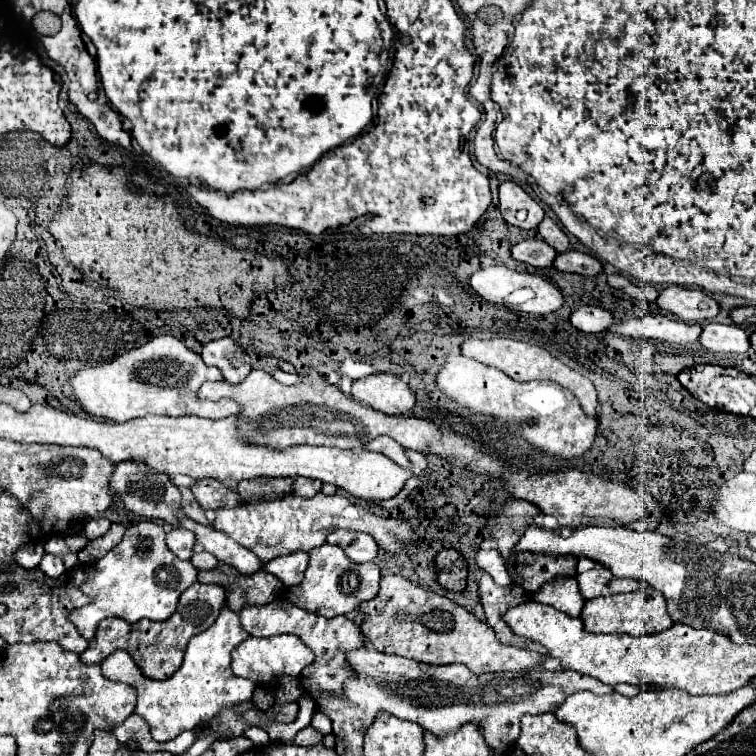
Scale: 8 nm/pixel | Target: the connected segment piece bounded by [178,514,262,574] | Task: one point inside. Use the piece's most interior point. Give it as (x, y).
(225, 549)

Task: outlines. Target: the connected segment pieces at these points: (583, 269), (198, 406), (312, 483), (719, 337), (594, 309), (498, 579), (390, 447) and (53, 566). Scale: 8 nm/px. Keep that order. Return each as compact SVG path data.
M564 252L554 260L554 268L562 270L562 272L574 272L574 274L582 274L582 276L596 276L602 272L602 264L600 260L596 260L590 254L584 252Z
M156 336L140 348L134 348L120 358L102 366L90 366L76 372L70 378L70 386L84 412L102 416L114 422L126 422L146 414L186 416L196 414L202 418L226 418L240 412L240 404L230 398L208 402L196 396L198 388L206 382L224 380L222 372L214 366L206 366L202 356L192 352L174 336Z
M294 478L294 484L292 484L292 492L296 496L304 496L304 498L318 494L320 488L322 488L320 480L308 480L308 478Z
M706 324L700 344L708 350L724 354L744 354L752 346L748 332L736 324Z
M584 306L584 308L578 308L576 312L572 312L570 322L574 328L578 328L582 332L604 332L612 326L614 316L612 316L612 312L608 312L600 306Z
M480 550L476 556L478 568L488 572L498 586L510 586L512 578L504 566L504 558L500 556L498 550Z
M378 436L370 444L366 444L366 450L374 450L374 452L380 452L380 454L402 454L404 452L400 448L400 444L396 444L396 440L392 440L388 436Z
M44 554L44 558L40 560L40 568L44 574L48 574L50 578L58 578L60 574L64 574L64 562L60 556L52 556L52 554Z

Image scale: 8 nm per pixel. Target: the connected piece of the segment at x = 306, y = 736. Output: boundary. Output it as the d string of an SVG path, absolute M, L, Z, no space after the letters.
M306 726L304 730L300 730L300 732L294 736L294 742L292 742L292 744L296 744L296 746L310 746L310 744L322 742L322 738L324 738L324 736L322 736L316 728Z

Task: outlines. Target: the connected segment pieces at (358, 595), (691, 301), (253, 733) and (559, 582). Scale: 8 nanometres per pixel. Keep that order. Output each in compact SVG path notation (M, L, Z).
M324 542L320 548L314 548L308 552L310 562L304 574L304 580L296 588L288 588L286 598L306 608L308 612L316 612L324 618L334 618L340 614L348 614L358 608L360 602L372 600L378 594L380 588L380 568L374 562L356 564L352 562L340 546L332 546Z
M668 286L656 300L662 312L668 312L684 322L708 322L720 312L718 302L698 288L676 288Z
M248 728L246 738L250 738L256 746L264 746L264 744L268 744L268 742L270 742L268 734L266 734L262 728Z
M574 576L554 578L552 582L544 584L544 588L540 588L540 592L534 592L532 598L540 604L554 606L556 610L560 610L572 618L578 618L582 612L582 606L584 606L584 596L580 594L580 586Z

